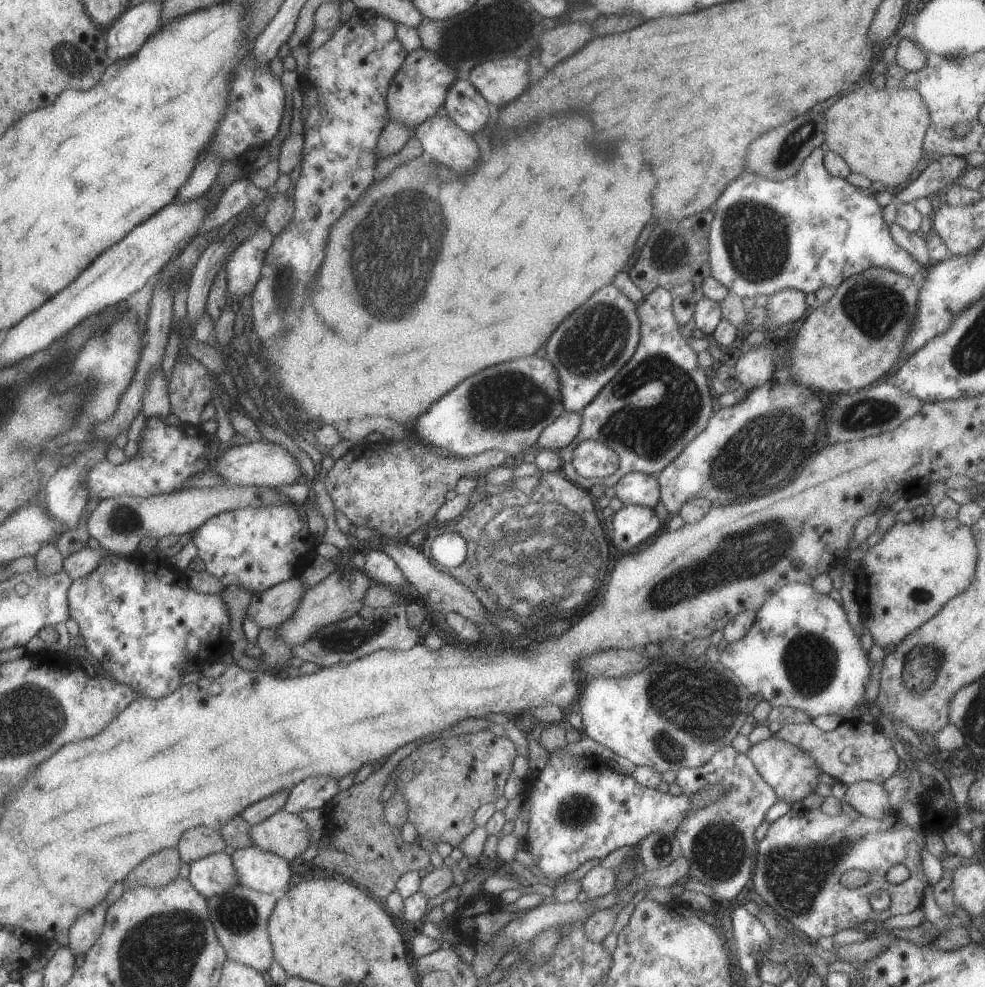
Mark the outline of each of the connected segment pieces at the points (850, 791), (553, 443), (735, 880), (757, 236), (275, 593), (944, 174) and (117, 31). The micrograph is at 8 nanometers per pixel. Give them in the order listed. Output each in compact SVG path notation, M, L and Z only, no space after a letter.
M859 781L848 785L841 802L854 808L859 816L878 819L891 812L888 794L877 783Z
M563 411L537 437L537 444L542 449L559 451L577 436L581 424L580 413Z
M731 745L718 749L703 766L696 769L680 768L675 774L676 779L674 782L679 785L679 788L687 796L715 783L719 783L724 788L721 798L706 807L699 807L690 811L680 822L674 835L680 844L682 856L689 861L688 878L713 888L711 898L714 902L723 898L727 898L727 900L735 898L737 894L741 894L744 891L747 880L752 876L757 842L753 837L753 832L756 826L763 822L763 816L765 816L767 809L777 802L775 793L759 776L749 757L746 754L737 752Z
M824 147L814 148L804 159L797 172L783 180L772 181L765 177L757 176L755 173L745 172L740 177L732 180L719 195L712 207L713 220L708 228L708 261L710 264L710 276L718 280L729 291L734 292L740 299L744 296L754 298L757 296L769 296L774 292L783 289L795 289L802 293L815 292L822 286L839 286L847 277L866 271L868 268L884 268L911 278L913 274L924 274L926 268L920 266L913 256L909 255L904 249L897 246L889 235L889 226L881 217L882 208L874 197L875 192L869 189L854 187L845 181L844 178L831 176L830 172L823 166L822 158Z
M293 577L271 588L251 595L246 614L259 628L280 625L299 606L307 589L299 577Z
M943 155L928 164L909 186L893 196L893 202L895 204L912 203L929 194L941 193L968 167L964 157Z
M143 1L129 6L110 24L106 32L106 53L109 61L135 54L157 32L161 8L162 1Z

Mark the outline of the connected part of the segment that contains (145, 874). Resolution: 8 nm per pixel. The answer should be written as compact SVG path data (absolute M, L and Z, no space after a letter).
M176 848L157 851L132 868L121 883L127 889L164 887L178 875L179 862Z

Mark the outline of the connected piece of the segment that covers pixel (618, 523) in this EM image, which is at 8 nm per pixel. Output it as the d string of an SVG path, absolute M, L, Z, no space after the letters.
M623 505L613 515L611 544L619 553L631 551L648 536L653 536L663 523L653 508Z

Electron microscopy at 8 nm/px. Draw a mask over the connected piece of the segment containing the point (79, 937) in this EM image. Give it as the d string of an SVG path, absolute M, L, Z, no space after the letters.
M103 900L91 910L82 912L68 928L68 947L74 954L85 954L102 931L108 904Z

